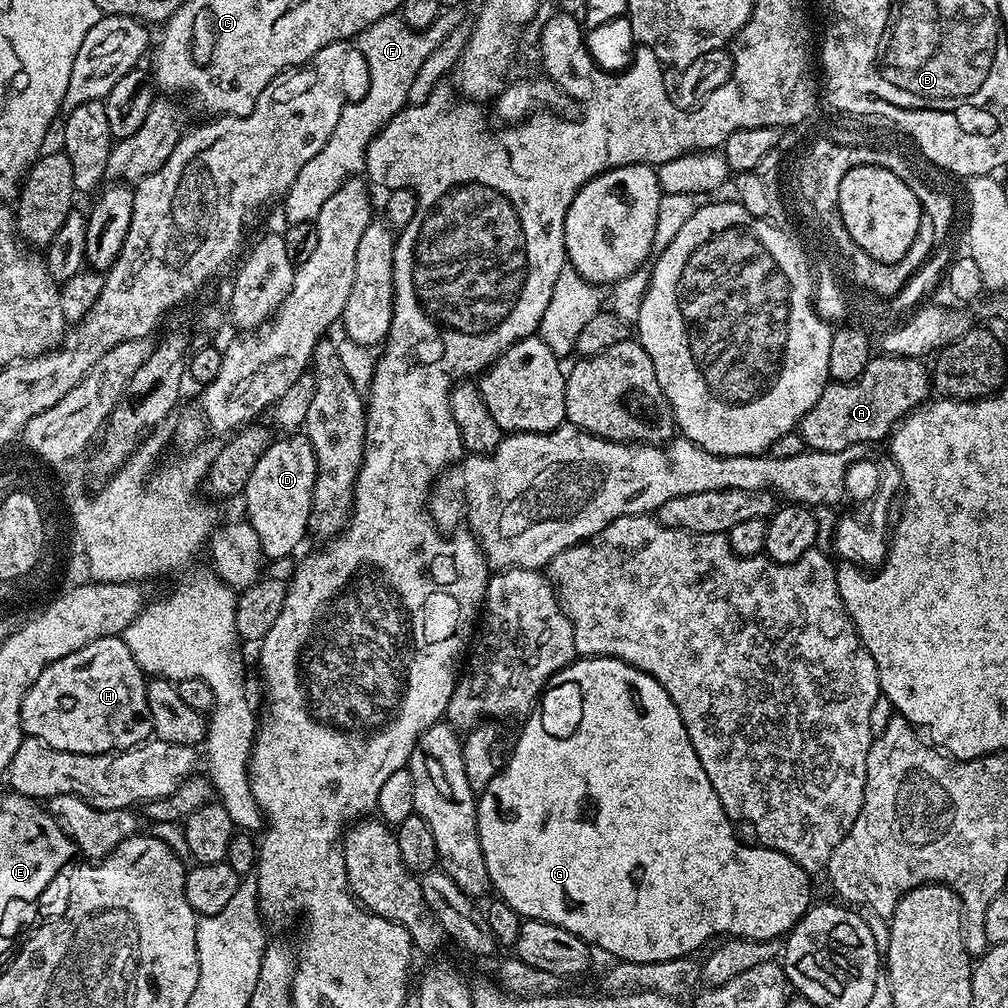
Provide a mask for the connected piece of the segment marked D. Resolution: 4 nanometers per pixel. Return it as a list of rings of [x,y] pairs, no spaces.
[[[284,434],[273,439],[258,458],[242,493],[248,511],[246,523],[258,534],[260,551],[265,557],[280,560],[288,556],[304,540],[308,519],[314,513],[312,492],[316,489],[316,455],[308,437],[303,434]]]

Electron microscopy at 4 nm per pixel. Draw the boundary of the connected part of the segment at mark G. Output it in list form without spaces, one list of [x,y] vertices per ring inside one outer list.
[[[611,656],[577,658],[573,660],[567,668],[564,668],[558,674],[552,676],[548,687],[540,693],[540,699],[536,707],[528,713],[523,724],[524,729],[521,730],[520,737],[516,740],[516,749],[513,750],[512,757],[508,760],[508,765],[506,765],[505,768],[503,765],[502,771],[492,779],[490,786],[486,786],[486,790],[479,793],[478,803],[476,805],[476,833],[480,835],[480,845],[482,846],[482,854],[486,858],[486,870],[488,871],[488,879],[491,887],[494,889],[494,892],[496,892],[495,895],[499,897],[499,899],[505,900],[521,918],[545,920],[548,924],[562,926],[566,930],[570,930],[578,938],[582,938],[593,949],[601,948],[602,951],[609,952],[610,955],[616,956],[614,958],[617,961],[628,961],[630,963],[658,963],[661,960],[678,959],[695,953],[695,948],[702,947],[711,936],[721,935],[720,937],[743,938],[757,942],[772,942],[777,939],[775,936],[780,936],[779,938],[787,937],[788,933],[792,931],[792,927],[808,913],[809,908],[813,907],[813,877],[801,864],[796,864],[786,854],[776,852],[772,848],[740,848],[739,842],[736,841],[736,832],[732,829],[732,826],[734,826],[733,821],[727,813],[724,812],[724,803],[718,798],[718,794],[714,790],[714,786],[710,782],[710,778],[706,774],[706,770],[702,766],[702,762],[698,758],[694,746],[686,734],[686,726],[682,722],[682,718],[678,714],[678,710],[674,706],[670,694],[666,694],[666,690],[653,678],[653,676],[648,675],[648,673],[642,670],[638,670],[634,666],[630,666],[626,662],[613,660]]]

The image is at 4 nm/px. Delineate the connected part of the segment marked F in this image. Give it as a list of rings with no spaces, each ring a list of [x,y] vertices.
[[[457,6],[436,17],[427,28],[417,32],[409,27],[401,13],[391,12],[383,15],[355,37],[355,46],[368,66],[368,88],[360,100],[345,103],[326,146],[302,166],[288,188],[282,202],[287,223],[315,221],[317,214],[321,212],[322,203],[326,202],[344,181],[359,175],[365,169],[364,156],[369,142],[408,104],[412,82],[426,58],[438,48],[445,37],[454,32],[458,24],[469,20],[470,16]]]

